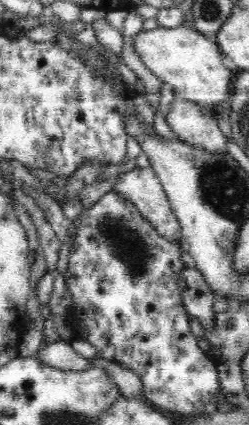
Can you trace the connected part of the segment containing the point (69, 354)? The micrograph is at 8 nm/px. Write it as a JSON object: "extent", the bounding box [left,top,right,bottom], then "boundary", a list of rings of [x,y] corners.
{"extent":[36,339,93,372],"boundary":[[[63,339],[51,343],[45,342],[41,349],[36,358],[43,364],[53,368],[83,372],[83,370],[89,370],[93,366],[91,360],[80,356],[71,343]]]}

